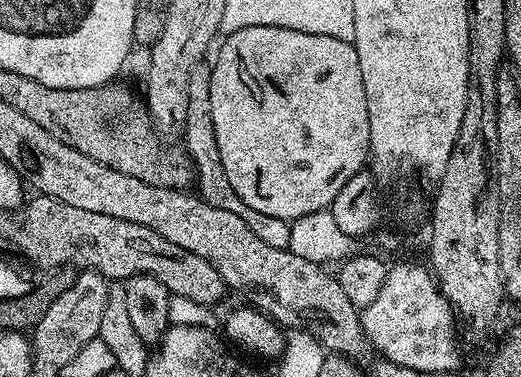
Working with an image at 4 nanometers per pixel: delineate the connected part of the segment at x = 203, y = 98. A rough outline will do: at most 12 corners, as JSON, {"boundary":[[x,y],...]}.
{"boundary":[[211,67],[191,73],[184,148],[201,198],[239,213],[255,237],[286,249],[290,220],[243,205],[211,121]]}

